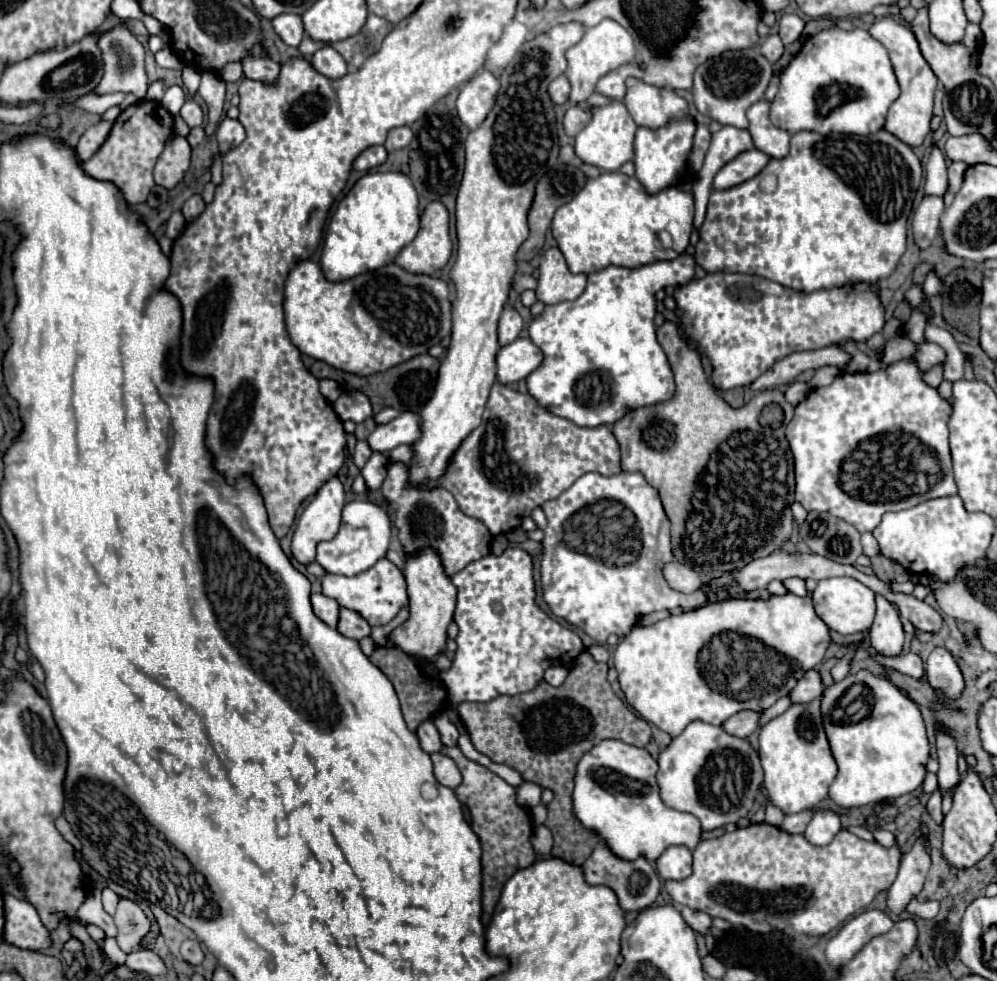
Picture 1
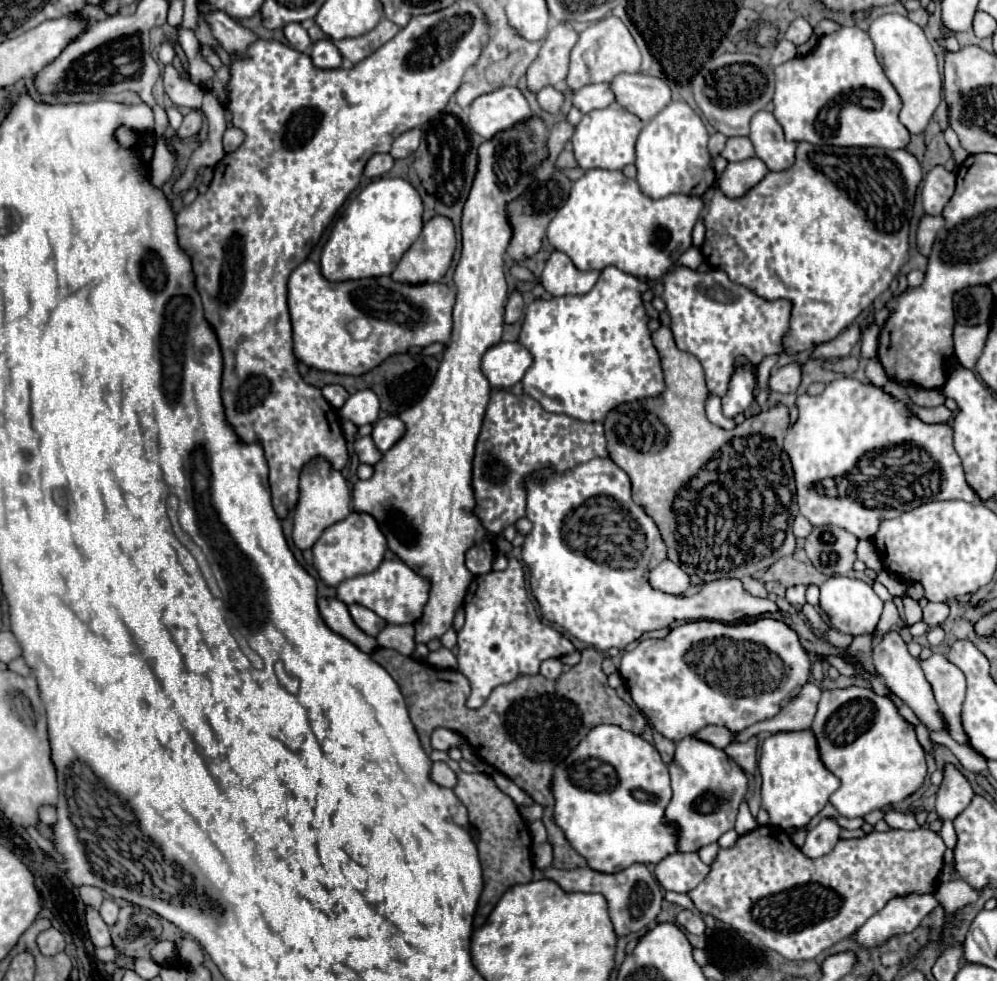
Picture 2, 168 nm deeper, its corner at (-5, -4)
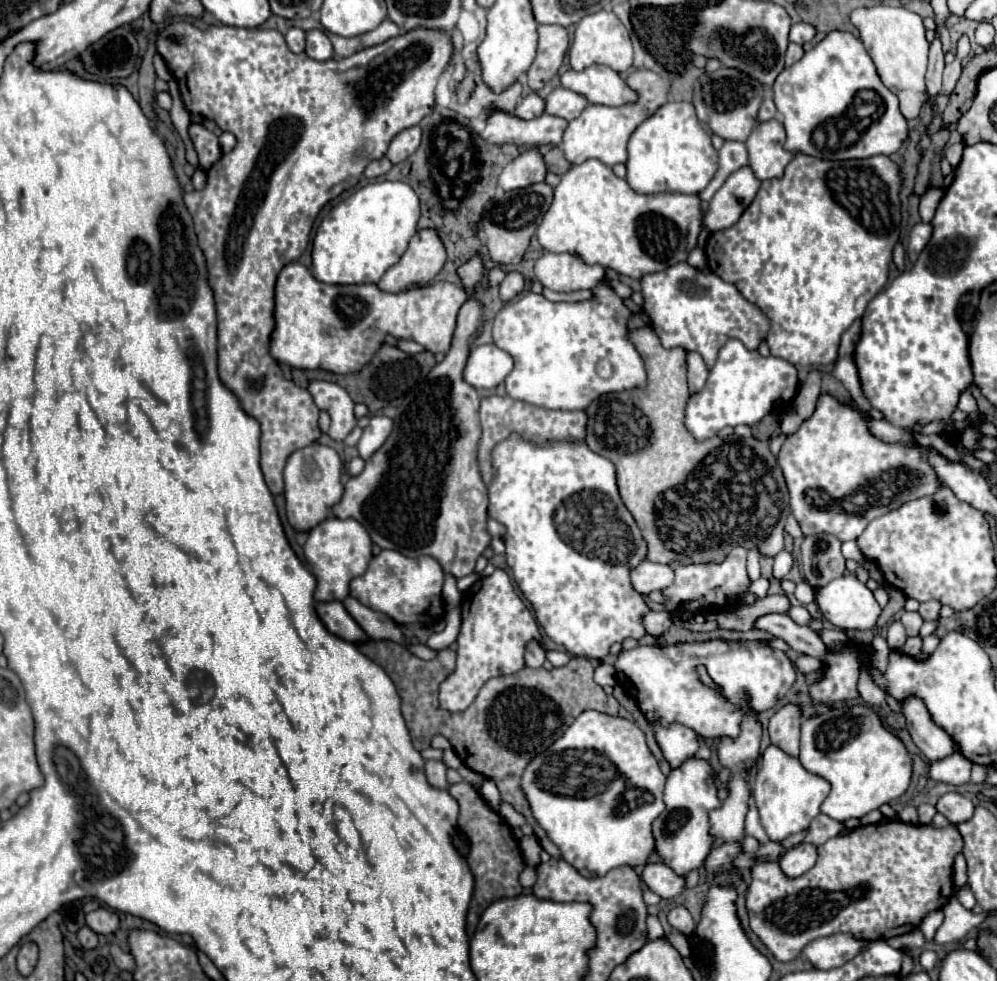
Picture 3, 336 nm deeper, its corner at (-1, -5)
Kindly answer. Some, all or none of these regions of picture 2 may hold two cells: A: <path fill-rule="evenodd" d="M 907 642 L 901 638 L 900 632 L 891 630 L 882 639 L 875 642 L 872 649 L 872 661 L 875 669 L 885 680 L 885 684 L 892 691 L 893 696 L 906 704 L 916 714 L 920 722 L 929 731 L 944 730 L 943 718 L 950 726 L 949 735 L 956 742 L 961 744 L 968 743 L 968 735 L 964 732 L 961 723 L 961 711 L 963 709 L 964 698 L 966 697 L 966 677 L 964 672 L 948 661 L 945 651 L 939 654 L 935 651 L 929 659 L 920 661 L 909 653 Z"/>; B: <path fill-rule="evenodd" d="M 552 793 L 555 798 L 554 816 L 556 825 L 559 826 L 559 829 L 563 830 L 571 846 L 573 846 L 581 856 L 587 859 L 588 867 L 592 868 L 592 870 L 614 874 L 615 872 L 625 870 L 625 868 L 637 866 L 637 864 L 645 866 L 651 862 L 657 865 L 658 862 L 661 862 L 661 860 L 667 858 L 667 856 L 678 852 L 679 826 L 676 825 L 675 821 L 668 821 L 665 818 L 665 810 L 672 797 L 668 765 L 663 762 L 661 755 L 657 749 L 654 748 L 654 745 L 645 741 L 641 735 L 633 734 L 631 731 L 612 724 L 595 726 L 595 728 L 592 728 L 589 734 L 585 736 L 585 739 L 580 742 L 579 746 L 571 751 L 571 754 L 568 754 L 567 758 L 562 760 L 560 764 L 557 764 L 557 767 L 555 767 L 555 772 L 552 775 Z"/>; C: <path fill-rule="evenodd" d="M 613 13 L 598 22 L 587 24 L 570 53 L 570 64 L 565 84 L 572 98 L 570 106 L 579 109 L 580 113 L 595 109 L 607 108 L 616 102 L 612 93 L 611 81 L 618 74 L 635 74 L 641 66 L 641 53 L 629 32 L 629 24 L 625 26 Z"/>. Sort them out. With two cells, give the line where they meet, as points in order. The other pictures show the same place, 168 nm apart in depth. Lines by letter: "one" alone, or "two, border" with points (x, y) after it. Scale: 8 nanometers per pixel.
A: two, border (920, 661), (919, 665), (924, 678), (931, 688), (934, 702), (943, 717)
B: one
C: two, border (609, 83), (587, 83), (573, 95)

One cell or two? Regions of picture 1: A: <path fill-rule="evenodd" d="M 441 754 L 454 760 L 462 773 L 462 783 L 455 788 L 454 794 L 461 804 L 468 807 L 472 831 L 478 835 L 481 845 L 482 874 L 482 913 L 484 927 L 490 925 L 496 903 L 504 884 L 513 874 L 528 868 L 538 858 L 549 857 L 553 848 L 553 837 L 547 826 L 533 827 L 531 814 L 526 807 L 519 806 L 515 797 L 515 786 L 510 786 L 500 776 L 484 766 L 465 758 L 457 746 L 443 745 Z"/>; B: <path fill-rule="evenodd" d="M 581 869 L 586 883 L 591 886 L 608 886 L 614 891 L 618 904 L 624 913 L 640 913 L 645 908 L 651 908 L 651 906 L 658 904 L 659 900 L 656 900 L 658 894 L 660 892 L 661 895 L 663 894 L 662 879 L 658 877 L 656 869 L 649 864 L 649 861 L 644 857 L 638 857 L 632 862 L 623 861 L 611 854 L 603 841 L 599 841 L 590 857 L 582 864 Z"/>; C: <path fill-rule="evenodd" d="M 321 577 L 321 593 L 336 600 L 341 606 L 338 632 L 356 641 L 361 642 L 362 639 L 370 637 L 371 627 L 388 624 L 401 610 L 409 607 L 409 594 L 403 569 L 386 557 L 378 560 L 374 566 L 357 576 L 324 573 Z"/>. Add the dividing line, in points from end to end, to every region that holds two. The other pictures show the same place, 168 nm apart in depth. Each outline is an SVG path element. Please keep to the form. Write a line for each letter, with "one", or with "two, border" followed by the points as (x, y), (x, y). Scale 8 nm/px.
A: two, border (533, 827), (530, 842), (533, 851), (538, 857)
B: one
C: two, border (341, 608), (347, 607), (356, 610), (370, 627)

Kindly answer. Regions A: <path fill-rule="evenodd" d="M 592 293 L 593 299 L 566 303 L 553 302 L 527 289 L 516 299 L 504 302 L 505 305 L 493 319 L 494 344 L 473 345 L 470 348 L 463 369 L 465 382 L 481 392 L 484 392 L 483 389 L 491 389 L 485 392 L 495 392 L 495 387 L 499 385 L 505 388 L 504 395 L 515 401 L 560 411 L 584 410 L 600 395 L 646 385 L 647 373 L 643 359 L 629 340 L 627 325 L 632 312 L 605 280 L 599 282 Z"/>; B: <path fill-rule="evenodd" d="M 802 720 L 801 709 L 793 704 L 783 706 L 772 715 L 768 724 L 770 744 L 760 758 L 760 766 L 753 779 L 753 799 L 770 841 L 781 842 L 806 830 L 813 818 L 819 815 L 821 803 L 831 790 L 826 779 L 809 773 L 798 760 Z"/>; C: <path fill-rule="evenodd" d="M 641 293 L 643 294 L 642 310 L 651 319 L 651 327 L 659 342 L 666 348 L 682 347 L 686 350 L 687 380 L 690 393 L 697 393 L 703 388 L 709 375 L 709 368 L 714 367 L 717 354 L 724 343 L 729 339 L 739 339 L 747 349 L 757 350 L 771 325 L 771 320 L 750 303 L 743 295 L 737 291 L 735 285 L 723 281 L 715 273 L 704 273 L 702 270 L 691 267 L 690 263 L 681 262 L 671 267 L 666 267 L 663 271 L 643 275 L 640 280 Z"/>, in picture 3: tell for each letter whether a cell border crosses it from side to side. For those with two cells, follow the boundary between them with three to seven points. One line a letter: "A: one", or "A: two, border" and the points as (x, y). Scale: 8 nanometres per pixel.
A: two, border (493, 344), (504, 350), (512, 359), (512, 367), (503, 379), (502, 385)
B: two, border (770, 744), (778, 746), (783, 751), (797, 758)
C: two, border (686, 351), (695, 350), (702, 357), (708, 368)

